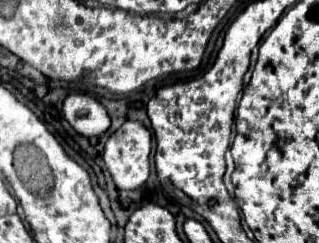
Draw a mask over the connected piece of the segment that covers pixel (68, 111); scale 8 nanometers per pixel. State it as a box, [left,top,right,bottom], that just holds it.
[61,92,109,137]

